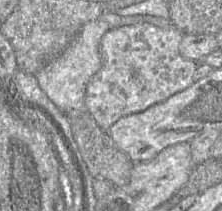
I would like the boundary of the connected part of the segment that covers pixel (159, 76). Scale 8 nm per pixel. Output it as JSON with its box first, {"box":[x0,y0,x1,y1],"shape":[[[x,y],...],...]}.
{"box":[85,22,197,131],"shape":[[[144,22],[111,28],[102,36],[102,64],[85,92],[85,107],[101,129],[108,131],[121,117],[142,112],[195,82],[197,62],[179,52],[183,35],[174,25],[161,28]]]}

